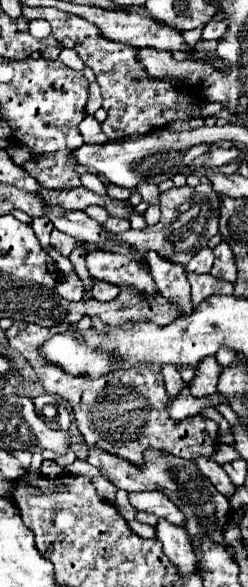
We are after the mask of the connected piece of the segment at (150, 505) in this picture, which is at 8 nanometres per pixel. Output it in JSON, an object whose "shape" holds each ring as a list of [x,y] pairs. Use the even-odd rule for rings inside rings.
{"shape":[[[144,491],[144,493],[128,493],[130,505],[138,511],[148,511],[156,517],[162,517],[174,525],[182,523],[182,513],[178,511],[178,507],[166,497],[162,495],[162,491]]]}

